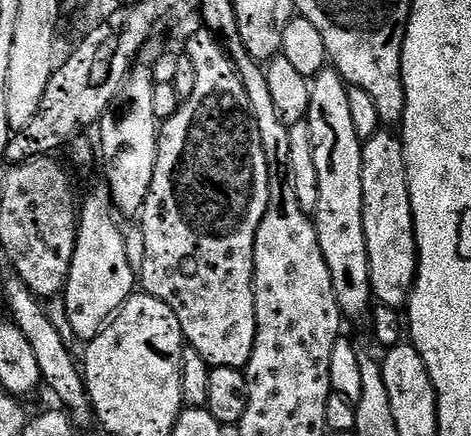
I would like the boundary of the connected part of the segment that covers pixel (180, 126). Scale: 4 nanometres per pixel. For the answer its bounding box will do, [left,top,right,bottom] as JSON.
[139,29,269,369]

